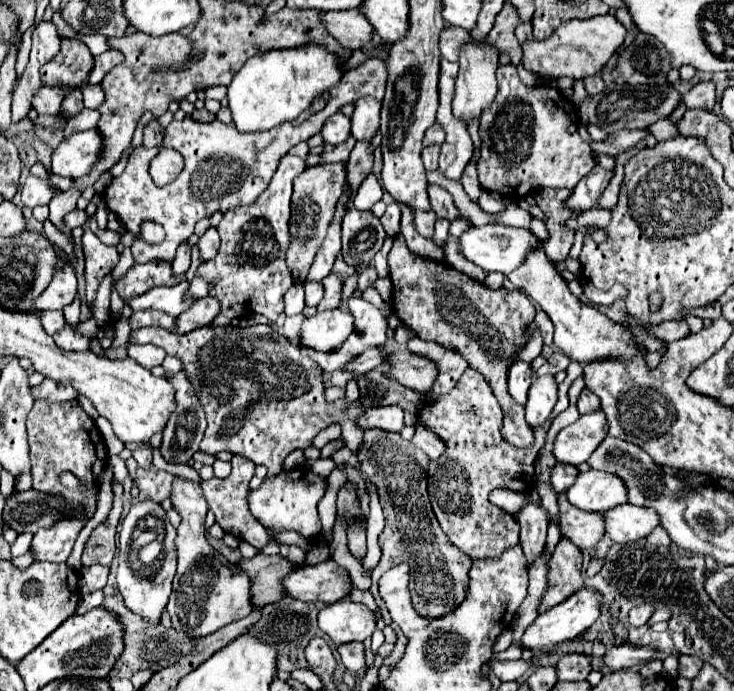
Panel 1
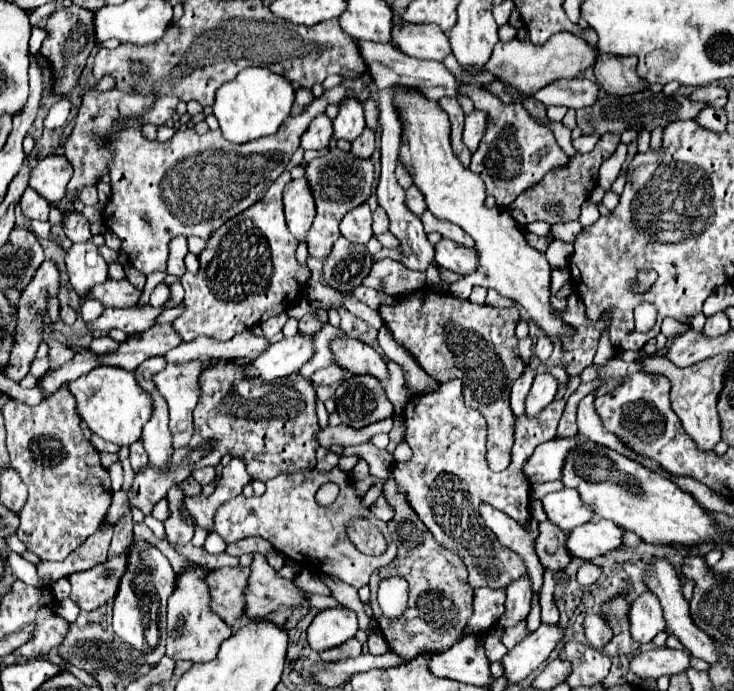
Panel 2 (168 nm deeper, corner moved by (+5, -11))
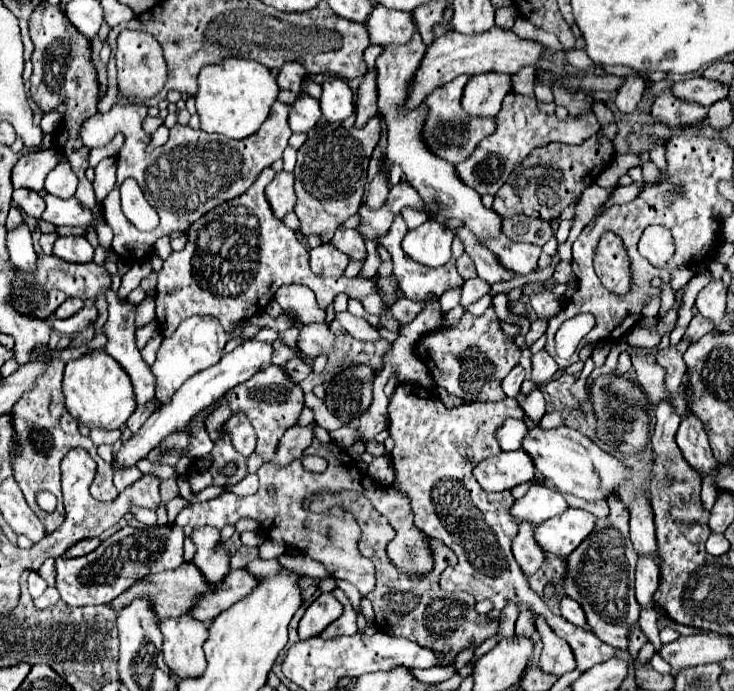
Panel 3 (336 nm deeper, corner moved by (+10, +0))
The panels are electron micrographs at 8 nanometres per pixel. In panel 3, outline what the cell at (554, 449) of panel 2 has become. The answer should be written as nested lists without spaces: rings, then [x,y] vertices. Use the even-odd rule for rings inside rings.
[[[519,448],[479,462],[473,474],[485,492],[501,492],[531,480],[535,476],[535,468],[529,454]]]

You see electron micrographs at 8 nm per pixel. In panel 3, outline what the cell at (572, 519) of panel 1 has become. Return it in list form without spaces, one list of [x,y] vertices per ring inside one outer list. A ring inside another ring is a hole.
[[[523,522],[519,526],[519,534],[513,540],[513,556],[521,564],[525,576],[535,574],[547,560],[547,554],[543,554],[541,548],[537,548],[537,540],[533,540],[533,532],[535,532],[533,524]]]

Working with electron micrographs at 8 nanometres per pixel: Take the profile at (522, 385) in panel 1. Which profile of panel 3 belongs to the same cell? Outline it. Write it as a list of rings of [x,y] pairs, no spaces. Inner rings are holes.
[[[515,366],[505,378],[503,378],[503,392],[509,398],[517,398],[519,390],[521,390],[521,382],[525,378],[525,370],[521,366]]]

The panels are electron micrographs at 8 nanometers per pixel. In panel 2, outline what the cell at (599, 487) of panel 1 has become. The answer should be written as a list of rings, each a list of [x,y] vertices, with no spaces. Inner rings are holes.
[[[562,489],[556,493],[548,493],[542,499],[542,507],[546,511],[548,521],[552,521],[562,531],[572,531],[574,527],[590,521],[590,509],[582,507],[582,501],[578,499],[578,491]]]

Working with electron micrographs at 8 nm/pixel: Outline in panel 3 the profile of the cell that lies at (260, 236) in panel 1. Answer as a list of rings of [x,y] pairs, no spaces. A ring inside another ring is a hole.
[[[265,168],[255,180],[255,184],[245,194],[241,194],[241,198],[237,196],[225,204],[219,204],[209,214],[201,216],[187,232],[187,246],[181,252],[173,252],[163,262],[163,270],[157,280],[157,322],[161,326],[163,336],[171,336],[177,330],[177,324],[181,324],[181,320],[187,320],[193,314],[215,316],[221,320],[227,332],[233,332],[239,320],[247,320],[257,312],[263,312],[269,306],[269,302],[273,302],[277,288],[285,284],[303,284],[311,288],[321,308],[327,308],[339,292],[347,292],[355,300],[363,300],[371,292],[377,292],[377,284],[373,284],[373,278],[341,276],[329,280],[313,274],[313,270],[309,268],[309,252],[297,240],[297,234],[289,230],[281,218],[273,216],[273,210],[265,200],[265,186],[273,180],[273,176],[275,170]]]

